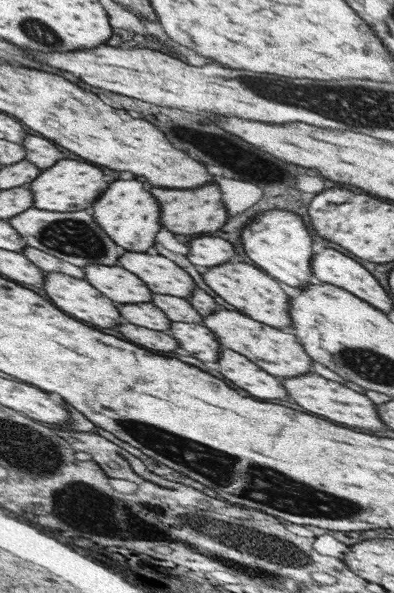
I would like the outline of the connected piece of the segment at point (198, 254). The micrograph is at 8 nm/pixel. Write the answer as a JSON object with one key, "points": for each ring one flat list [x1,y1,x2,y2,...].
{"points":[[198,236,188,242,188,260,198,266,218,266,228,262,234,256,234,248,230,242,214,236]]}

